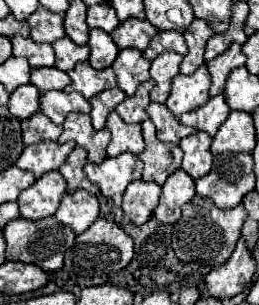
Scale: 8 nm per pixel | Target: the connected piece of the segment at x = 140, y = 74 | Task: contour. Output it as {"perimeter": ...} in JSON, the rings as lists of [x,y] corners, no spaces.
{"perimeter":[[[123,49],[117,55],[117,61],[111,65],[117,77],[117,87],[125,91],[125,95],[135,95],[137,87],[149,79],[149,59],[143,57],[139,49]]]}

